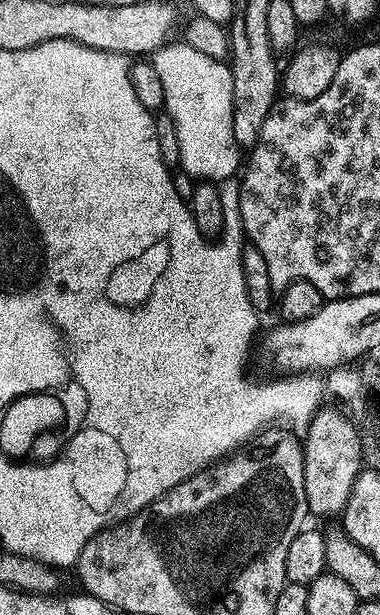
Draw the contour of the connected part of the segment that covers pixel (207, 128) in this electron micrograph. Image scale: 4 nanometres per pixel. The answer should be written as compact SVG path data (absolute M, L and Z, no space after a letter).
M170 41L152 52L150 62L154 69L158 69L158 77L162 80L163 110L174 121L174 129L178 129L179 166L196 181L228 179L242 167L242 148L236 144L234 137L234 85L231 66L202 53L200 48L192 43L190 45L176 42Z

